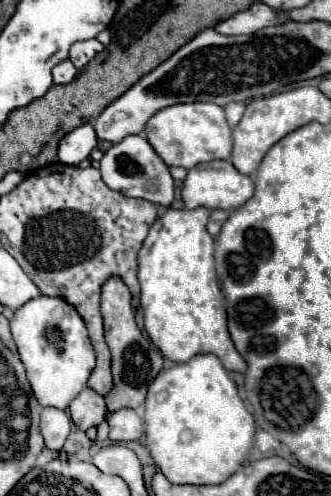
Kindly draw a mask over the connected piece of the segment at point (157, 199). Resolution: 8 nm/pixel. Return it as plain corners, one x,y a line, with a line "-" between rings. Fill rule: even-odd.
142,134
128,136
106,150
104,158
100,160
100,174
110,190
116,190
128,198
144,198
158,206
170,206
174,200
174,180
170,170

